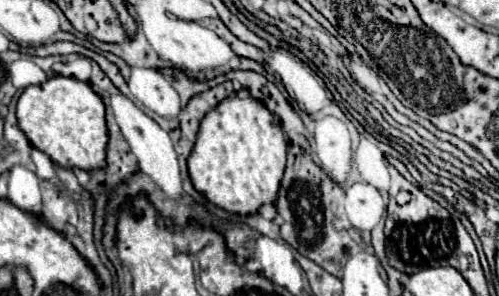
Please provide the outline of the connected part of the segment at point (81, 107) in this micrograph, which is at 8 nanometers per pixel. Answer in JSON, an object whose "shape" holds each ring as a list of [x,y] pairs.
{"shape":[[[54,75],[42,85],[30,85],[18,99],[16,117],[28,141],[60,167],[80,167],[92,171],[106,165],[106,111],[102,99],[90,89],[88,83],[74,77]]]}

